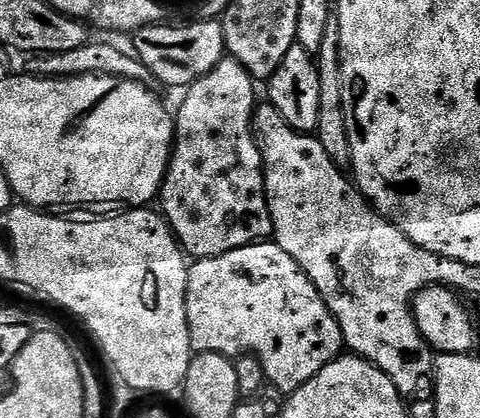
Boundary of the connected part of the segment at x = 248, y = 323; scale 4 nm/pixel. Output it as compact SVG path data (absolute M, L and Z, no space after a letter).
M273 241L250 243L216 257L194 259L186 273L186 320L190 346L195 352L211 351L231 357L253 355L264 365L267 384L285 393L300 389L300 385L316 377L324 365L344 351L340 325L320 297L316 285Z

